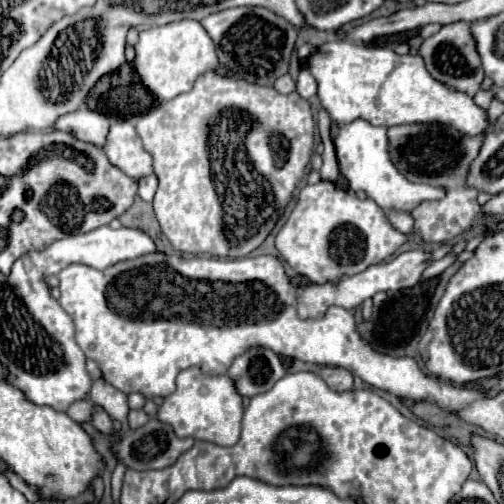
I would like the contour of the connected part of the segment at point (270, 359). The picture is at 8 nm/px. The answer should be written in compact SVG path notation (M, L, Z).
M250 348L238 356L228 370L238 394L248 398L268 392L284 374L286 370L282 368L278 354L266 348Z

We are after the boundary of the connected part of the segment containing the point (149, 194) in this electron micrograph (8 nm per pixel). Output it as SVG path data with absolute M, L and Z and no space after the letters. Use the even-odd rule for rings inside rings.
M154 174L144 176L142 180L138 180L138 196L140 196L142 200L146 200L146 202L150 202L150 200L154 198L156 188L158 188L158 180L156 180Z

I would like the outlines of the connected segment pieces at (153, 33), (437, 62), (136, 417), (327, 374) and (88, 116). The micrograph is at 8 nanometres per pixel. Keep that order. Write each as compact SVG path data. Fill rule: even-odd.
M180 20L142 30L134 50L136 58L132 66L138 72L142 84L154 94L158 102L168 102L178 94L192 90L198 76L218 68L214 44L198 20Z
M454 22L454 24L442 26L440 32L436 32L434 36L422 42L418 54L424 58L424 64L430 76L434 76L438 82L446 84L448 88L454 88L466 94L476 94L480 90L480 82L484 80L484 70L482 70L482 62L476 52L468 22Z
M130 410L130 414L128 414L128 424L130 424L132 430L134 430L134 428L140 428L140 426L146 424L146 422L148 422L148 416L146 416L144 410Z
M322 368L320 378L330 388L334 388L334 392L348 392L348 390L352 390L352 384L354 384L352 372L346 368Z
M88 108L68 112L66 116L60 116L54 122L54 130L64 130L66 132L66 128L68 128L78 140L90 142L94 146L104 146L108 126L110 126L110 122L104 114L92 112Z

